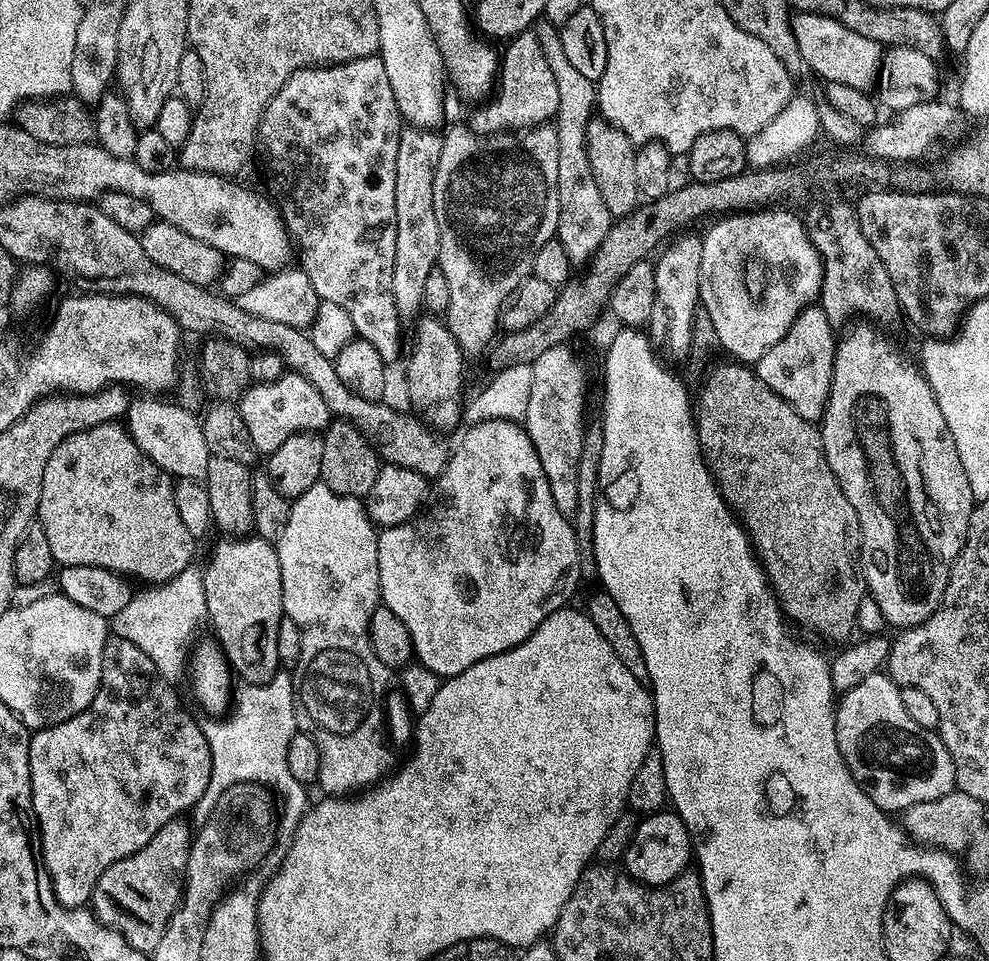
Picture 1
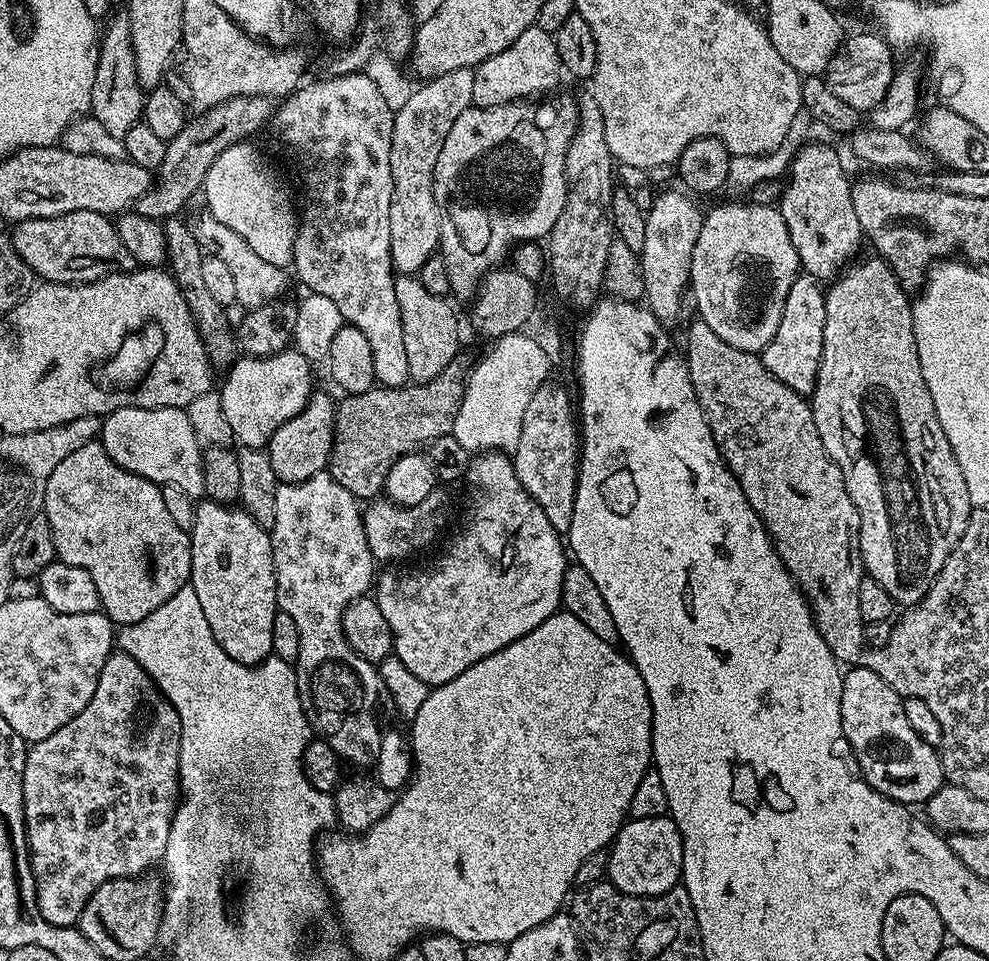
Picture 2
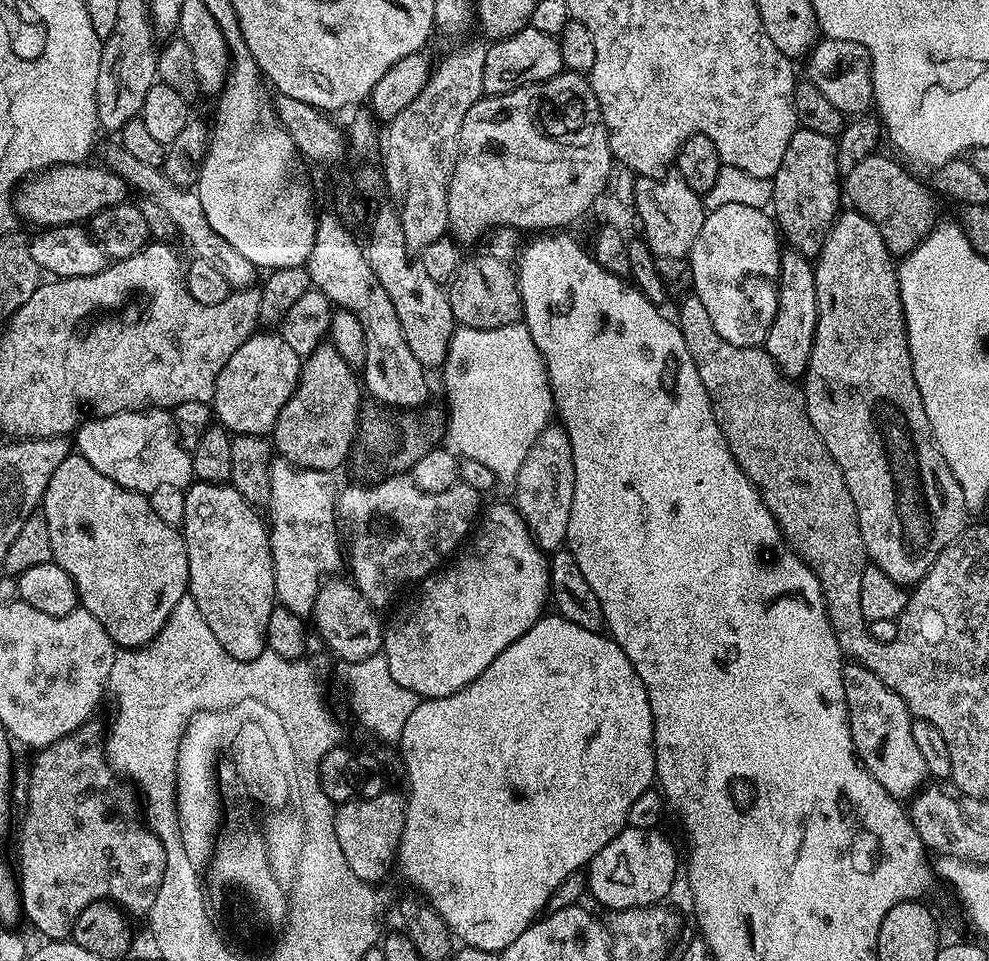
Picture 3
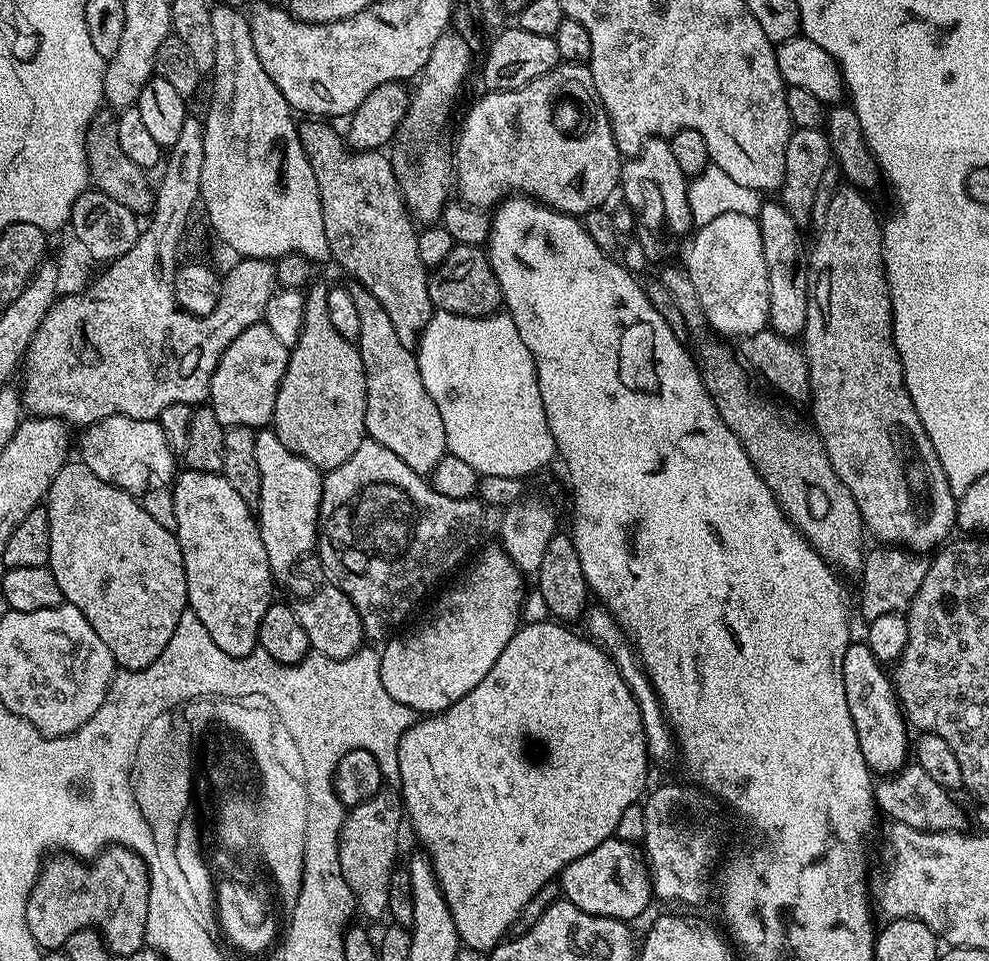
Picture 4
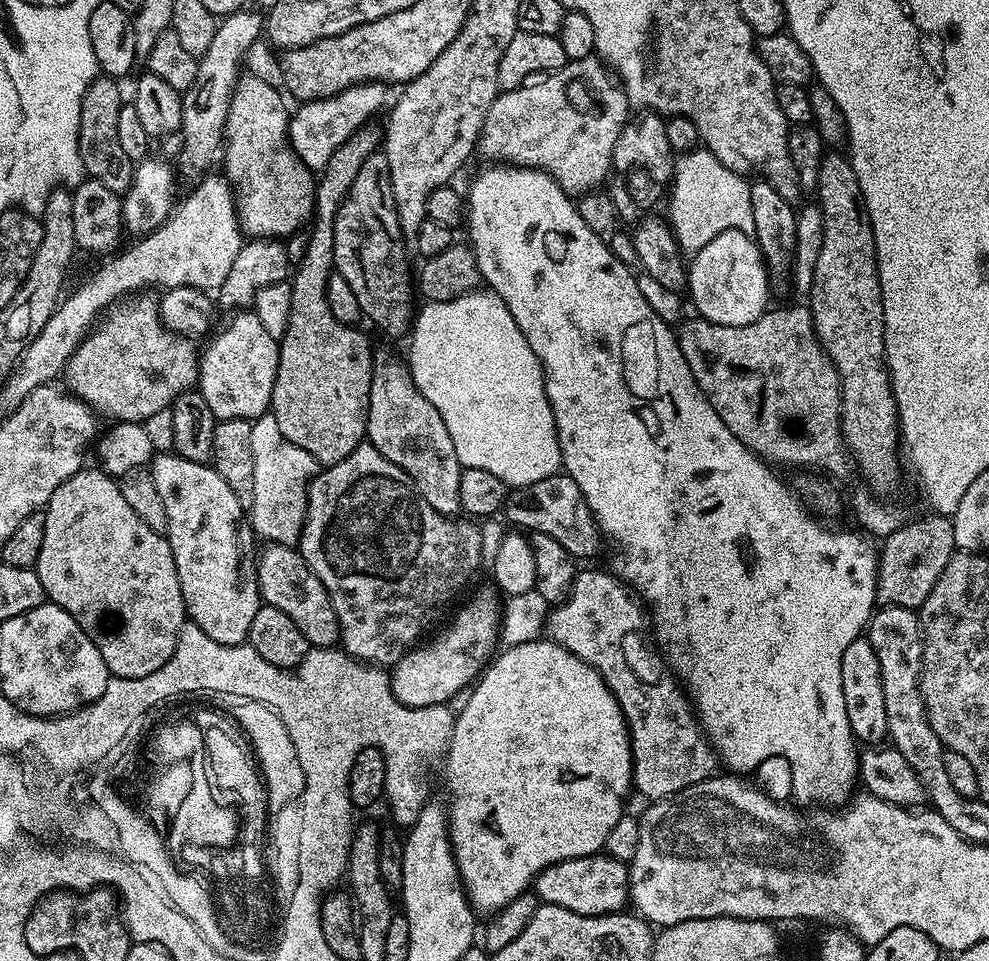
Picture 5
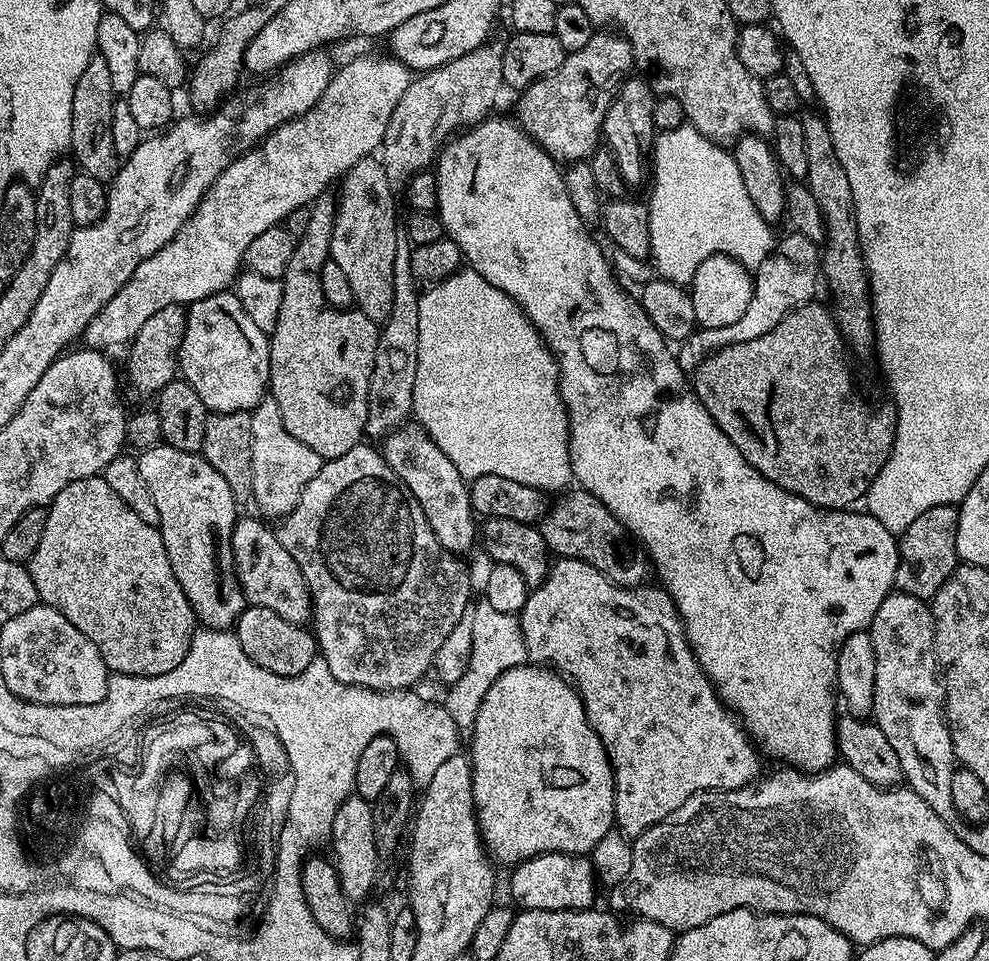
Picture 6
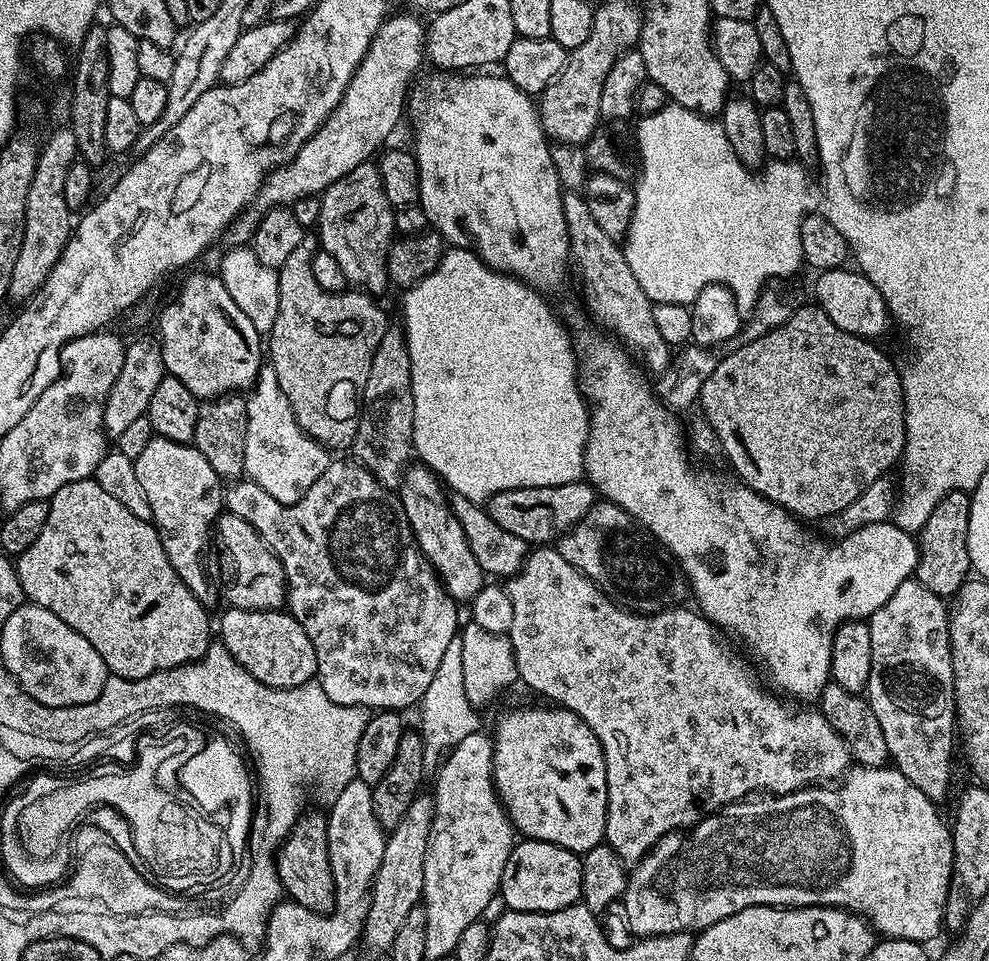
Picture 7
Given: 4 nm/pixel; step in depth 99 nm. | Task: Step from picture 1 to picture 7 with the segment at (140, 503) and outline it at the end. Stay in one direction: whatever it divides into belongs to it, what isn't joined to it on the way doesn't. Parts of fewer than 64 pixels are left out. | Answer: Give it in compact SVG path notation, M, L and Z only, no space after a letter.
M95 478L62 486L48 505L50 515L46 517L46 526L42 526L42 534L38 534L30 550L14 560L27 603L58 614L70 630L78 630L78 634L102 654L102 662L106 662L111 675L127 680L190 664L208 652L214 636L213 625L212 628L208 625L209 609L190 594L186 582L182 582L174 566L170 566L155 524L130 514L118 498L98 486Z

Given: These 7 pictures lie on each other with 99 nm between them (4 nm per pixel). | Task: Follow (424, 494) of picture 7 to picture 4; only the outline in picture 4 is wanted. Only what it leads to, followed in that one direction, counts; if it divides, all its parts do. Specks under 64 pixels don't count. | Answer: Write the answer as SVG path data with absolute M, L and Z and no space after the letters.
M359 286L353 287L351 294L354 306L358 306L358 319L362 321L358 347L362 354L362 366L366 370L368 397L364 431L367 439L398 454L410 470L431 474L448 452L446 426L442 426L442 414L438 414L434 398L430 398L430 394L426 394L426 386L422 386L415 351L398 342L394 322L390 322L390 314L382 310L374 294Z

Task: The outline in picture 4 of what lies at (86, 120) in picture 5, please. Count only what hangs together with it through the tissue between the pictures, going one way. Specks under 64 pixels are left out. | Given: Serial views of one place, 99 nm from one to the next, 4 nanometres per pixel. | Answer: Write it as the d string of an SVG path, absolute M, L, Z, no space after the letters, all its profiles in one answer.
M102 108L96 112L90 126L87 127L84 149L89 181L97 191L113 198L114 202L121 203L137 216L149 215L155 209L155 189L152 181L147 177L147 171L135 165L119 145L117 115L111 109Z

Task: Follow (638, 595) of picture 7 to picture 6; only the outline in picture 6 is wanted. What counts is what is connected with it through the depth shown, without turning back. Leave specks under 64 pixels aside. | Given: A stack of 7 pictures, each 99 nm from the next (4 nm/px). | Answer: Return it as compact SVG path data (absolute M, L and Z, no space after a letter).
M573 487L560 498L557 504L555 501L549 507L538 524L542 538L548 544L549 553L566 560L586 562L622 588L641 587L647 581L644 579L650 576L650 564L643 555L632 556L629 560L620 557L620 539L625 539L626 533L618 518L614 518L614 514L610 514L610 510L606 510L606 506L602 506L594 494L582 487Z

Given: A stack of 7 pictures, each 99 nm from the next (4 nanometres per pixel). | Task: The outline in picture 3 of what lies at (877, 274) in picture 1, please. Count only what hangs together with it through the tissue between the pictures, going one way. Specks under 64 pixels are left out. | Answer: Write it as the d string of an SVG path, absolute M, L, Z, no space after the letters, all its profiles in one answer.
M797 127L790 138L790 146L786 146L786 154L782 154L782 166L778 166L778 174L771 179L770 212L779 235L786 241L787 247L809 258L819 256L826 242L826 234L830 234L832 223L842 208L842 177L836 168L836 148L837 141L833 137L814 134L814 130Z

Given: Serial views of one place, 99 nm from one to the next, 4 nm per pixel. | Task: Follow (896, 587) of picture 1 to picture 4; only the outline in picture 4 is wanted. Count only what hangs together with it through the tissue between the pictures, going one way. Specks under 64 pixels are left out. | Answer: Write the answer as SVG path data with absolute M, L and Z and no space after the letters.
M841 186L831 199L830 210L827 211L826 222L818 228L820 237L816 245L810 248L808 260L808 317L802 333L804 356L808 359L808 386L810 401L812 400L812 420L814 431L824 444L826 454L834 466L834 474L846 482L846 490L854 494L854 502L858 502L860 517L864 520L865 529L877 536L884 546L907 548L910 552L931 553L939 549L949 539L948 531L956 528L957 497L952 492L946 474L942 470L942 462L938 462L938 454L934 454L934 446L922 426L922 418L918 418L918 410L914 410L914 402L910 402L910 394L906 390L906 382L902 374L902 362L898 358L896 343L892 340L892 299L888 293L888 279L884 273L884 233L881 217L876 217L872 204L861 189Z

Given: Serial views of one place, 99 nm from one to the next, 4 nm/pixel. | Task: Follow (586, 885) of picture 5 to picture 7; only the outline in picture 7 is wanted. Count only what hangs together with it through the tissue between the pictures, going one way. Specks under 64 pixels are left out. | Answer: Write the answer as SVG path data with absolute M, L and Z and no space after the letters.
M521 839L513 843L506 870L502 870L499 899L514 912L553 912L568 908L580 900L582 890L581 857L545 840Z

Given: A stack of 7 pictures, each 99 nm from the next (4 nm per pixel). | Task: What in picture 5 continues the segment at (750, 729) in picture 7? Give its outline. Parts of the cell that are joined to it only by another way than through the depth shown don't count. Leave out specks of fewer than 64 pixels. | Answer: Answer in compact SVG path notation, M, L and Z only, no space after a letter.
M577 571L576 582L568 591L568 596L549 611L546 636L600 671L601 678L611 690L628 724L628 737L632 740L632 782L635 791L640 791L642 795L648 796L649 801L654 801L673 796L686 786L707 780L717 771L718 757L712 751L676 673L669 668L650 635L650 620L645 605L623 580L611 571L608 572Z

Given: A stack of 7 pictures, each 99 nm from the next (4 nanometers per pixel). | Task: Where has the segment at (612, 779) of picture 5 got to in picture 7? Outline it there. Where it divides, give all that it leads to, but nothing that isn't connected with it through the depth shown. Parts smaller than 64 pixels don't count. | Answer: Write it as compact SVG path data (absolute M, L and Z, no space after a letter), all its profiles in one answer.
M559 706L544 707L548 708L508 712L497 722L492 741L492 777L496 783L496 793L500 795L500 802L508 811L513 829L521 837L545 840L571 852L583 854L604 840L608 787L602 746L594 730L590 730L590 726L586 726L586 722L578 718L578 714Z

